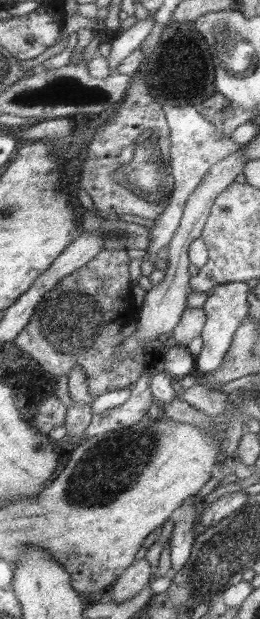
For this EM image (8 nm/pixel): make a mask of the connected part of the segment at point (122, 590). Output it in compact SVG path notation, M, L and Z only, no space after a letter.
M145 558L135 561L121 579L111 586L112 602L121 603L138 595L148 585L153 571Z

